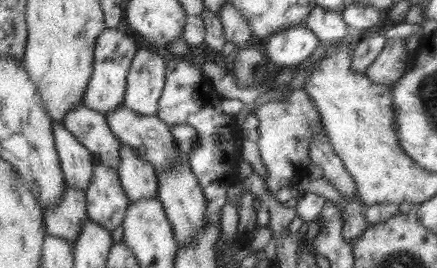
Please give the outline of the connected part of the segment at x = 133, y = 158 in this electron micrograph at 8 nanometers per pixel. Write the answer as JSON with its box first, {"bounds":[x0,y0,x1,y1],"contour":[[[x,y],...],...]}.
{"bounds":[117,143,158,201],"contour":[[[120,143],[120,165],[117,173],[130,201],[157,196],[158,178],[154,166],[142,159],[132,145]]]}

